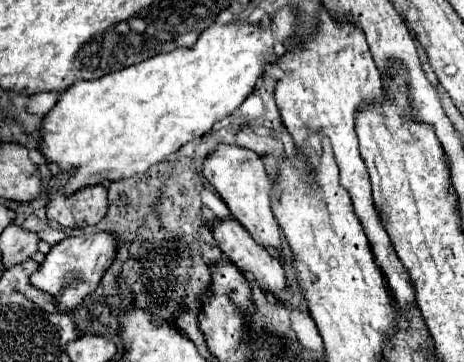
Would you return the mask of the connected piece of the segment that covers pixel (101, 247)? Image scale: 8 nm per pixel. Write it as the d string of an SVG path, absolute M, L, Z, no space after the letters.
M107 232L65 238L51 248L41 268L31 276L31 284L39 290L49 292L59 302L59 308L69 312L81 302L81 298L85 298L93 288L97 288L101 276L113 264L113 246L117 246L117 242L113 242L113 236Z

